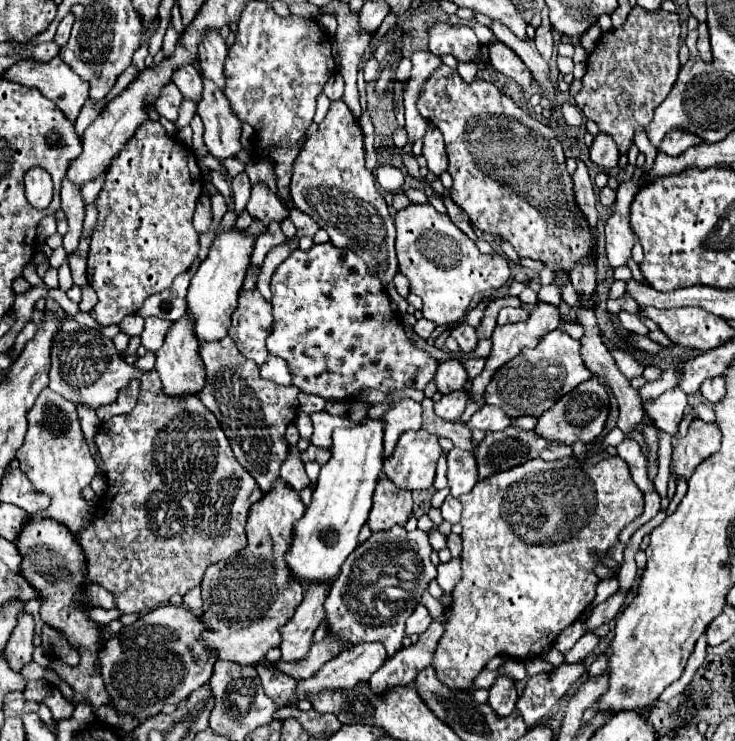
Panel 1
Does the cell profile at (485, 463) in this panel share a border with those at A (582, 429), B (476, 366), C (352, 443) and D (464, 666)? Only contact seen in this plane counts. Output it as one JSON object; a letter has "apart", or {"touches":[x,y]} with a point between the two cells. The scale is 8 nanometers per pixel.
{"A":{"touches":[548,441]},"B":"apart","C":"apart","D":{"touches":[525,462]}}

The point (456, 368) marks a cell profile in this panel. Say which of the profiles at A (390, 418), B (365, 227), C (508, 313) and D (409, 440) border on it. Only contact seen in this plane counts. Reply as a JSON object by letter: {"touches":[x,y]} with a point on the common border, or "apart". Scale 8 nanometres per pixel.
{"A":"apart","B":"apart","C":"apart","D":"apart"}

